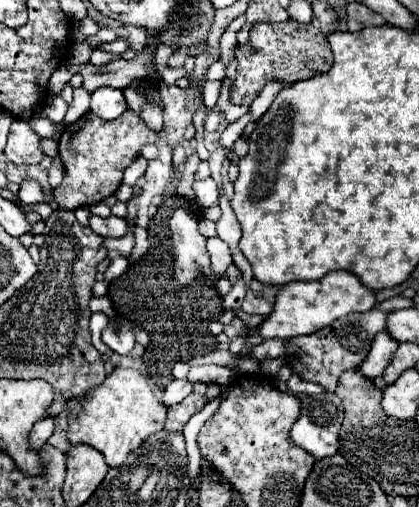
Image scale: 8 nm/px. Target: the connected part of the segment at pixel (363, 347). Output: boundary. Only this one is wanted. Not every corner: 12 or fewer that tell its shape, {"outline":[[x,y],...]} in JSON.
{"outline":[[379,309],[285,339],[301,379],[335,391],[385,329]]}

